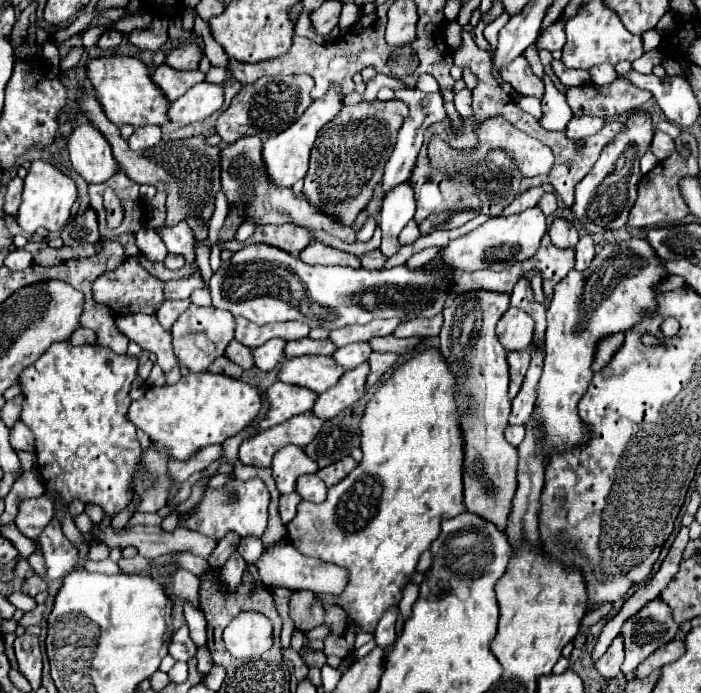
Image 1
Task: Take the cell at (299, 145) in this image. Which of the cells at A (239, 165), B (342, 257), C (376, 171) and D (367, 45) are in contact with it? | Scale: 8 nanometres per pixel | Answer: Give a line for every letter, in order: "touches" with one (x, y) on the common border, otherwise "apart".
A: touches (266, 170)
B: apart
C: touches (317, 137)
D: touches (328, 88)

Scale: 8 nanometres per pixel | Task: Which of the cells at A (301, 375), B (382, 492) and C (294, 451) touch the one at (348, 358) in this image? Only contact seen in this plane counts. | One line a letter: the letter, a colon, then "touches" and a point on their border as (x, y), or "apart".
A: touches (338, 362)
B: apart
C: apart

